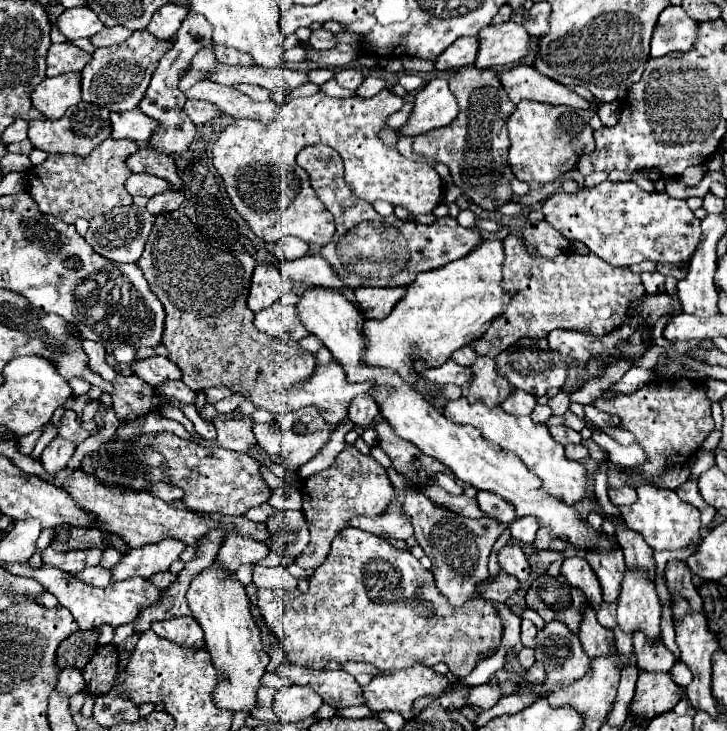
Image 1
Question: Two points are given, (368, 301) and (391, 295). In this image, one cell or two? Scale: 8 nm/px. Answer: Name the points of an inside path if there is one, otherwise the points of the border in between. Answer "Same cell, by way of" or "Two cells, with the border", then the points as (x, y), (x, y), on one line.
Same cell, by way of (379, 295)

